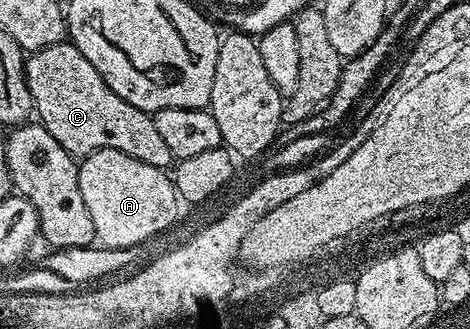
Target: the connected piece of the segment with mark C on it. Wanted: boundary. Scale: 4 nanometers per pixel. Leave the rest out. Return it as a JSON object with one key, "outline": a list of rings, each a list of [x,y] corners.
{"outline":[[[62,40],[56,45],[31,54],[24,62],[24,74],[35,120],[44,125],[46,131],[50,131],[50,135],[54,135],[54,139],[58,139],[58,143],[62,143],[62,147],[66,147],[66,151],[73,157],[83,159],[99,149],[113,149],[122,151],[142,163],[150,163],[150,167],[167,170],[173,164],[170,147],[166,147],[158,127],[154,127],[152,114],[134,107],[134,103],[126,103],[122,95],[114,95],[102,75],[98,75],[94,63],[90,63],[90,59],[86,59],[86,55],[82,55],[76,45]]]}

